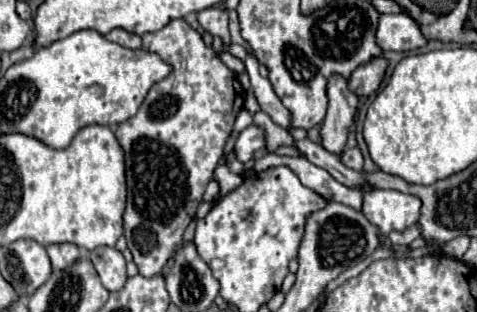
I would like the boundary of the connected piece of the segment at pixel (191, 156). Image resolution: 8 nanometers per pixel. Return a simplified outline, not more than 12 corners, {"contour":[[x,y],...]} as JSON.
{"contour":[[183,18],[143,34],[171,64],[119,124],[127,248],[165,272],[243,108]]}

